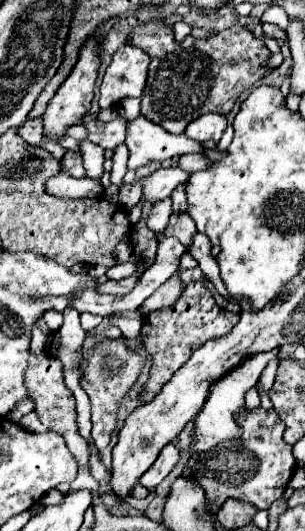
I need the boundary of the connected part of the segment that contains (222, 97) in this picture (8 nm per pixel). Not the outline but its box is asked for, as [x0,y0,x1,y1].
[130,22,270,134]

